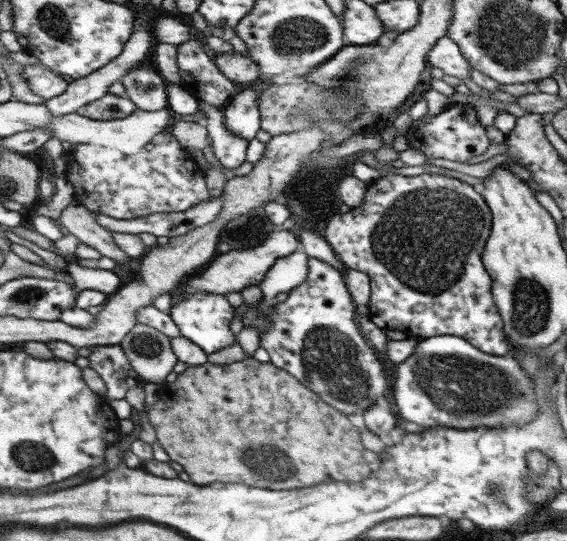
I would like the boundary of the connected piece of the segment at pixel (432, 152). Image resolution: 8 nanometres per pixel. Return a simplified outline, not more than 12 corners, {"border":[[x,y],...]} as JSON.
{"border":[[448,105],[406,132],[426,158],[463,163],[489,147],[472,105]]}

